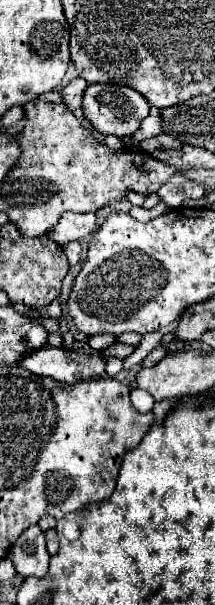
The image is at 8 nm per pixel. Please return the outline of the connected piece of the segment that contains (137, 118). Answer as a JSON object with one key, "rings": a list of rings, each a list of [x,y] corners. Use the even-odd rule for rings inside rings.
{"rings":[[[90,84],[84,92],[82,110],[84,110],[84,116],[92,122],[92,126],[98,132],[126,136],[126,134],[134,134],[140,128],[140,122],[150,112],[150,104],[134,88],[114,86],[114,84]]]}

